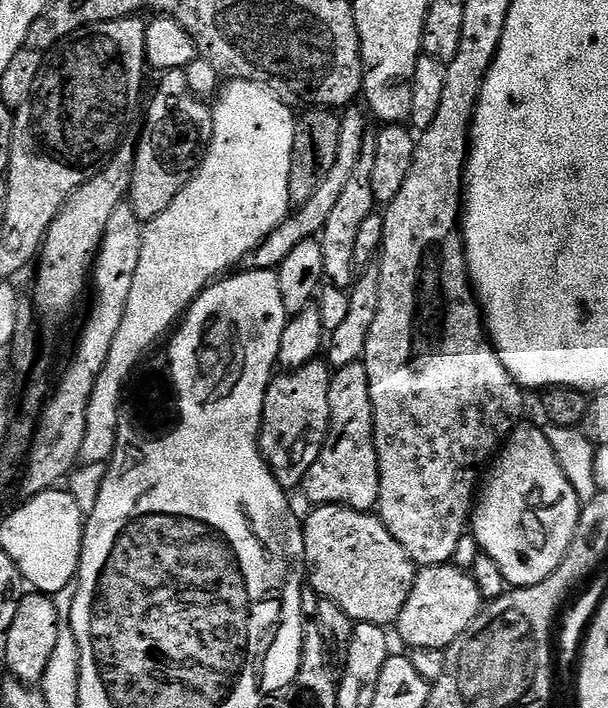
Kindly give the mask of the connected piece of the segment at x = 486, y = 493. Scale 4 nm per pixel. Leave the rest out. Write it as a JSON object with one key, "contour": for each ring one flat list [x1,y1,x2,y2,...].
{"contour":[[521,423,520,427,508,435,506,443,491,461,483,477,470,521,471,535,475,536,481,553,494,560,504,575,505,583,512,588,529,588,554,574,555,568,566,559,568,547,576,536,582,507,574,486,556,461,544,428,535,428,528,423]]}

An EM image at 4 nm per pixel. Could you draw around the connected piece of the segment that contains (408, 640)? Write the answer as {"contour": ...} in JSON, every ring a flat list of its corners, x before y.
{"contour":[[435,564,429,568,420,568,414,578,414,586,406,598,406,606,402,606,400,616,394,625,394,631,400,635,404,644,409,644,409,649,415,650,447,650,474,621,482,615,482,599,478,586,469,573,457,568,455,564]]}

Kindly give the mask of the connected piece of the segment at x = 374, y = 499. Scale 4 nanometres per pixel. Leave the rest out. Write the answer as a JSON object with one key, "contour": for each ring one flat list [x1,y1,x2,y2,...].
{"contour":[[363,362,342,366,332,372,330,382,330,414,328,437,324,439,324,448,318,454,314,466,306,474,302,492,308,495,309,505,341,504,359,512,372,512,380,503,380,471,378,454,374,446,374,410,370,398,370,378,366,374]]}

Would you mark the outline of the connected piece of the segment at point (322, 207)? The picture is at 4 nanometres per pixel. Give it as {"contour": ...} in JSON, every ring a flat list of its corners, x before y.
{"contour":[[349,106,343,109,340,116,340,125,338,126,338,154,334,158,334,166,330,166,330,174,326,174,326,178,322,182,322,186,318,186,314,198,310,198,310,202,297,207,243,260,242,264,245,269,271,272,279,268,282,262,286,262,286,257,301,242,319,237,321,230,324,229,330,218,331,212,334,211,334,205,338,203,338,198,341,196,350,174,354,174,354,165,358,163,358,158,362,152,364,137,369,135,370,132,370,128,368,128,369,117,366,115,365,109,356,107]]}

